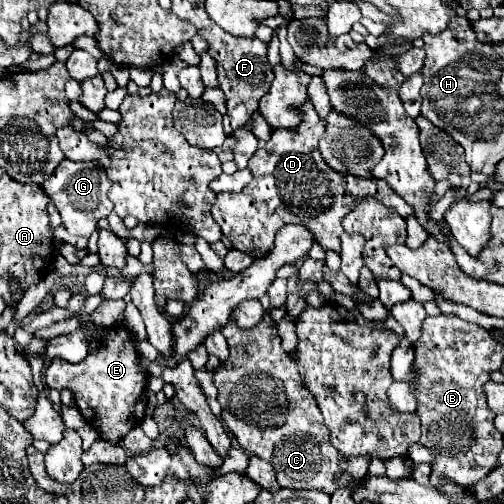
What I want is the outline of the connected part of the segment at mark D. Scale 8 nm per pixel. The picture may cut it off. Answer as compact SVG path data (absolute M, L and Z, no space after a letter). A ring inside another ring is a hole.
M306 100L306 104L300 110L302 124L296 130L274 130L266 148L258 150L252 156L252 182L244 186L240 194L218 194L216 204L212 206L212 214L224 230L224 236L232 242L234 248L246 252L252 258L262 258L264 254L268 254L274 246L276 232L288 223L303 224L324 251L338 252L342 218L364 196L378 194L378 198L402 218L414 214L412 206L408 206L390 186L332 170L318 150L318 142L324 136L324 122L320 120L310 100ZM308 188L314 188L314 196Z

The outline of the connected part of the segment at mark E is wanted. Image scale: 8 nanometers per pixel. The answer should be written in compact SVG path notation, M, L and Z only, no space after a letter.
M124 322L110 326L100 340L100 346L90 352L80 364L70 364L62 358L54 358L44 372L48 388L68 388L74 394L76 406L84 420L94 426L102 440L118 444L134 426L138 426L148 406L148 374L140 370L140 356L136 350L134 334Z

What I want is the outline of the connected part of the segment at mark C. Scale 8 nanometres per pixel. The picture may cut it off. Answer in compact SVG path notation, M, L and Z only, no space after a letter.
M260 322L250 330L236 330L232 332L236 336L236 342L232 342L232 356L226 358L218 370L214 372L214 386L218 388L218 402L222 404L224 414L220 416L220 420L228 426L228 430L236 436L238 444L270 462L276 470L276 480L280 484L280 488L292 488L292 490L324 490L326 494L334 494L334 490L338 490L340 486L336 486L336 474L348 474L350 478L362 478L368 472L368 464L372 458L368 458L368 454L360 454L360 456L340 456L340 452L332 446L330 442L330 434L328 428L324 426L320 408L314 400L314 396L308 392L308 388L304 386L298 368L292 360L292 356L288 356L282 350L282 338L278 334L278 330L268 324L268 322Z

